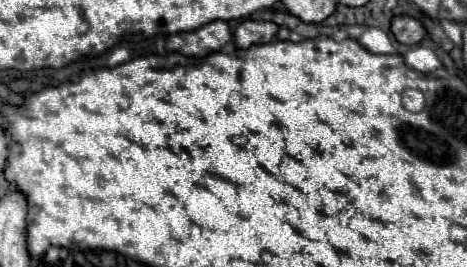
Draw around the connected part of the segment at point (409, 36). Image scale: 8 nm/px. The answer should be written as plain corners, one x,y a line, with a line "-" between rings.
396,16
392,20
392,32
398,38
398,42
408,46
420,44
420,40
426,36
426,28
422,26
422,22
410,16

